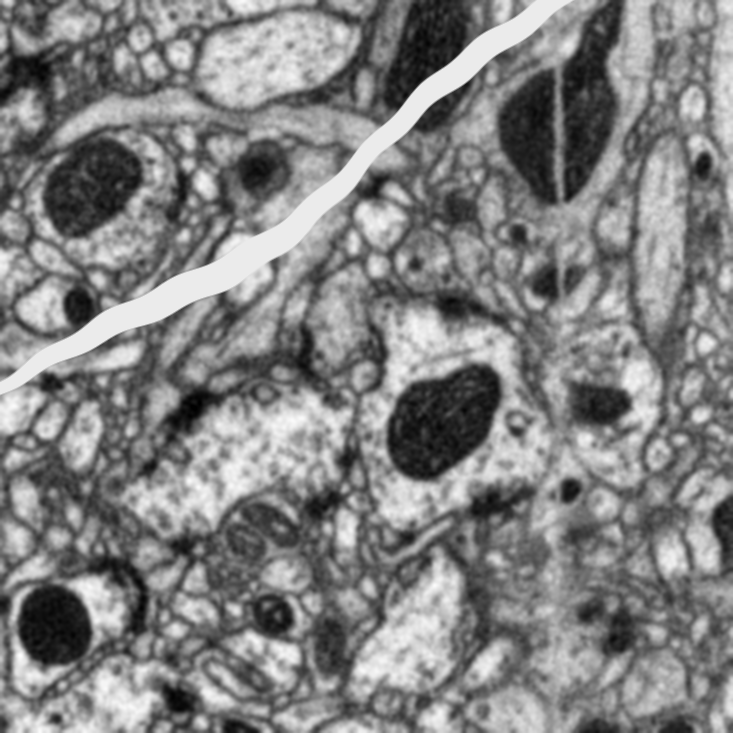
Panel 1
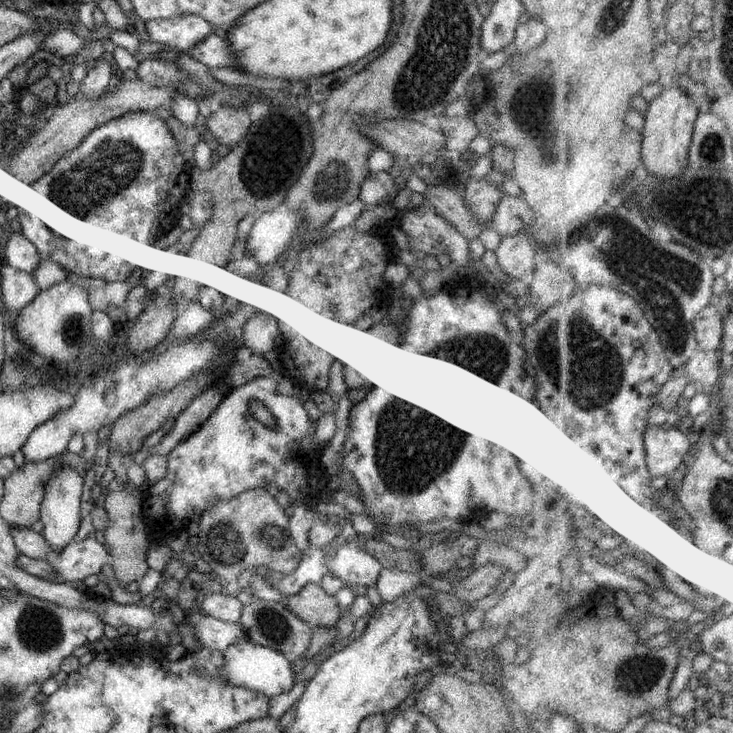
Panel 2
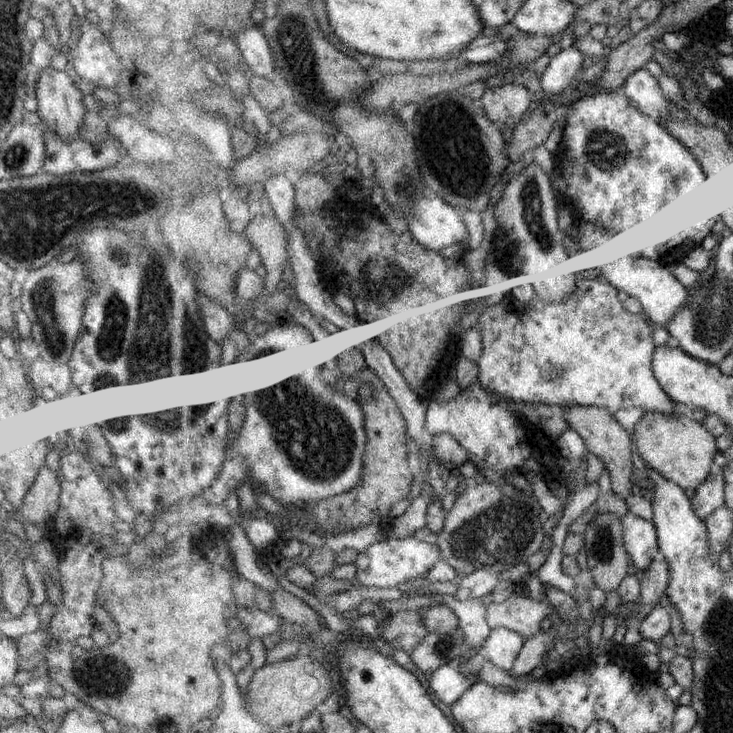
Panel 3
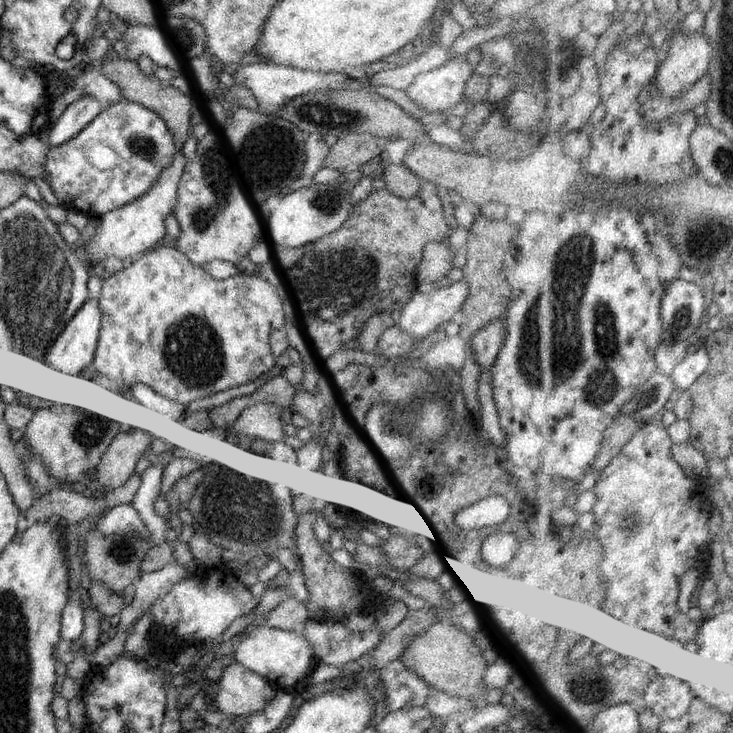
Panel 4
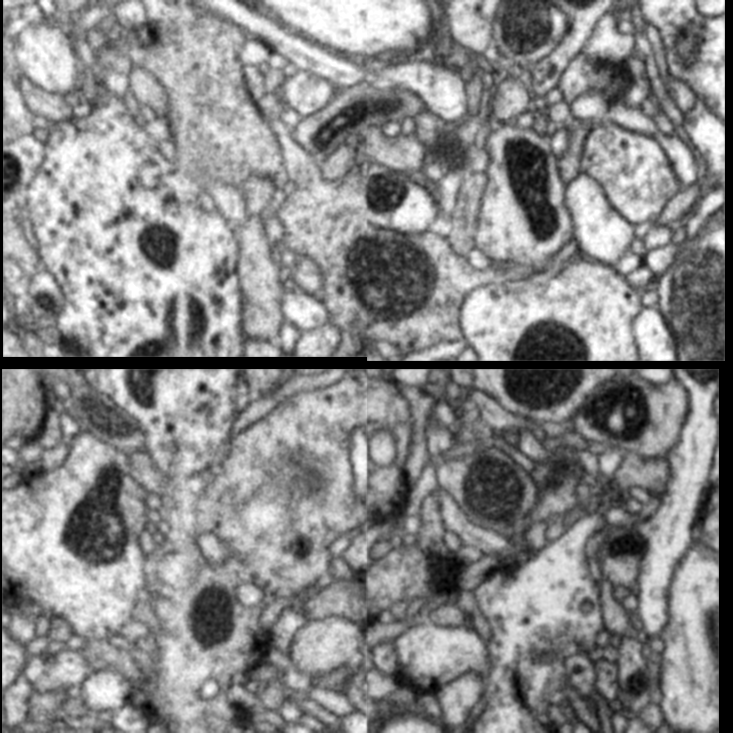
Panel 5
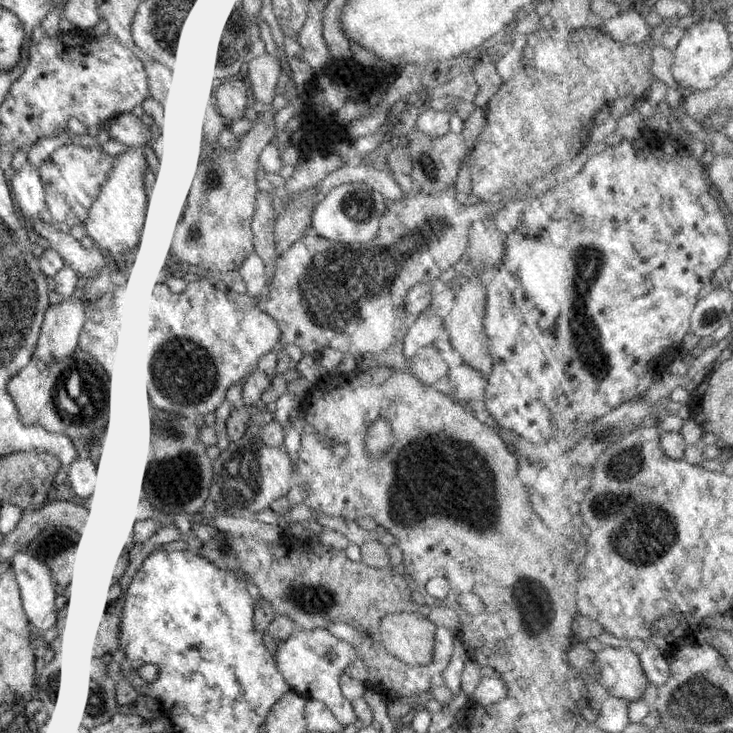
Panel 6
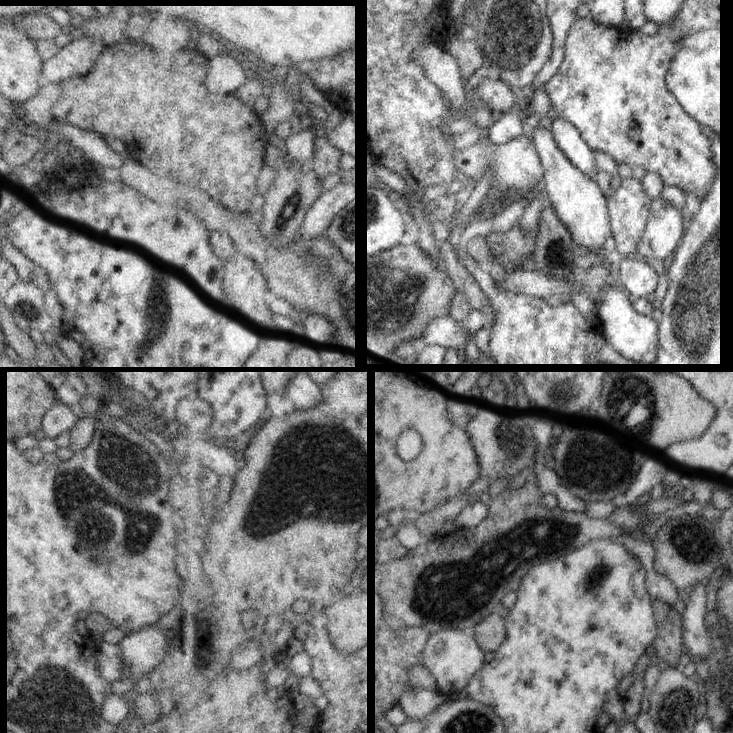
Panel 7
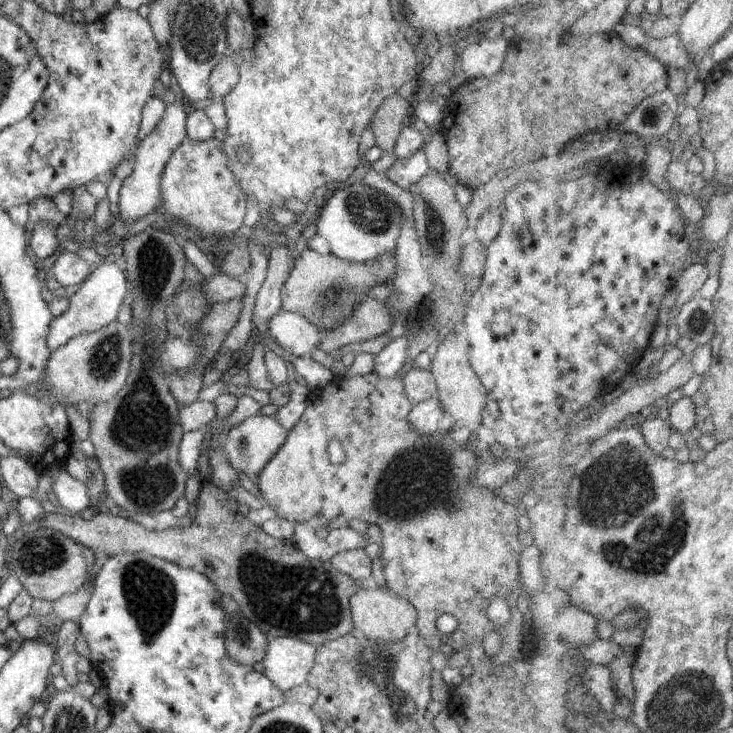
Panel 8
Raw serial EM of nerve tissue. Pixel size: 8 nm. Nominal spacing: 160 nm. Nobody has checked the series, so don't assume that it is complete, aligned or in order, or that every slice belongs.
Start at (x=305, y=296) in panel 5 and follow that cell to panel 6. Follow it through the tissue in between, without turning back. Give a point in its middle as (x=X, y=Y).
(x=428, y=327)

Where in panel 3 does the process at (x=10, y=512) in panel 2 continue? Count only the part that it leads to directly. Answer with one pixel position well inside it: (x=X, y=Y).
(x=683, y=452)

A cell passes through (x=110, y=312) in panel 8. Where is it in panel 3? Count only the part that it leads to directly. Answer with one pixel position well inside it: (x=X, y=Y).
(x=696, y=384)

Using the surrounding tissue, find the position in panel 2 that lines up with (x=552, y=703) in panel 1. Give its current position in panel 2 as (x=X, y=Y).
(x=540, y=715)

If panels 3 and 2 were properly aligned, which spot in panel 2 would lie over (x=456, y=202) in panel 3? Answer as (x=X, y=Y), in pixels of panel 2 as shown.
(x=280, y=198)

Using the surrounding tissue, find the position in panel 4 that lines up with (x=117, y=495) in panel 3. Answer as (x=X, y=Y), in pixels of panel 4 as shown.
(x=615, y=473)

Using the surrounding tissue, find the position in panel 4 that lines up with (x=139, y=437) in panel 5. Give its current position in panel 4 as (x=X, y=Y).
(x=589, y=430)

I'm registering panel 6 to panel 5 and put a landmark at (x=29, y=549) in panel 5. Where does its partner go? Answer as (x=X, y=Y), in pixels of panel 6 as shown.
(x=710, y=548)

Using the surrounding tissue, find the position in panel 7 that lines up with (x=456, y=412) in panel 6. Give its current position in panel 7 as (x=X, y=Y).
(x=296, y=401)

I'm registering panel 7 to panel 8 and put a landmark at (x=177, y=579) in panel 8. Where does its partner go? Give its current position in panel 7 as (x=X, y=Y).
(x=567, y=574)

